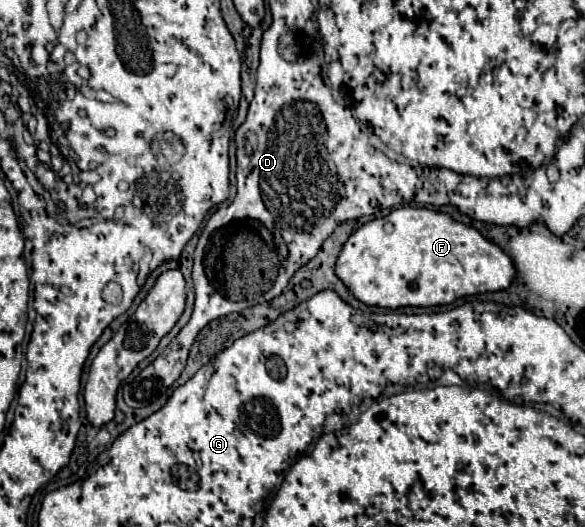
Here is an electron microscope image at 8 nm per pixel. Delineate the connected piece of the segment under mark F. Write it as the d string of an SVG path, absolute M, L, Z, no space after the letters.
M399 207L359 227L343 245L335 271L355 299L385 309L449 305L459 297L507 289L515 277L513 261L477 229L419 207Z

